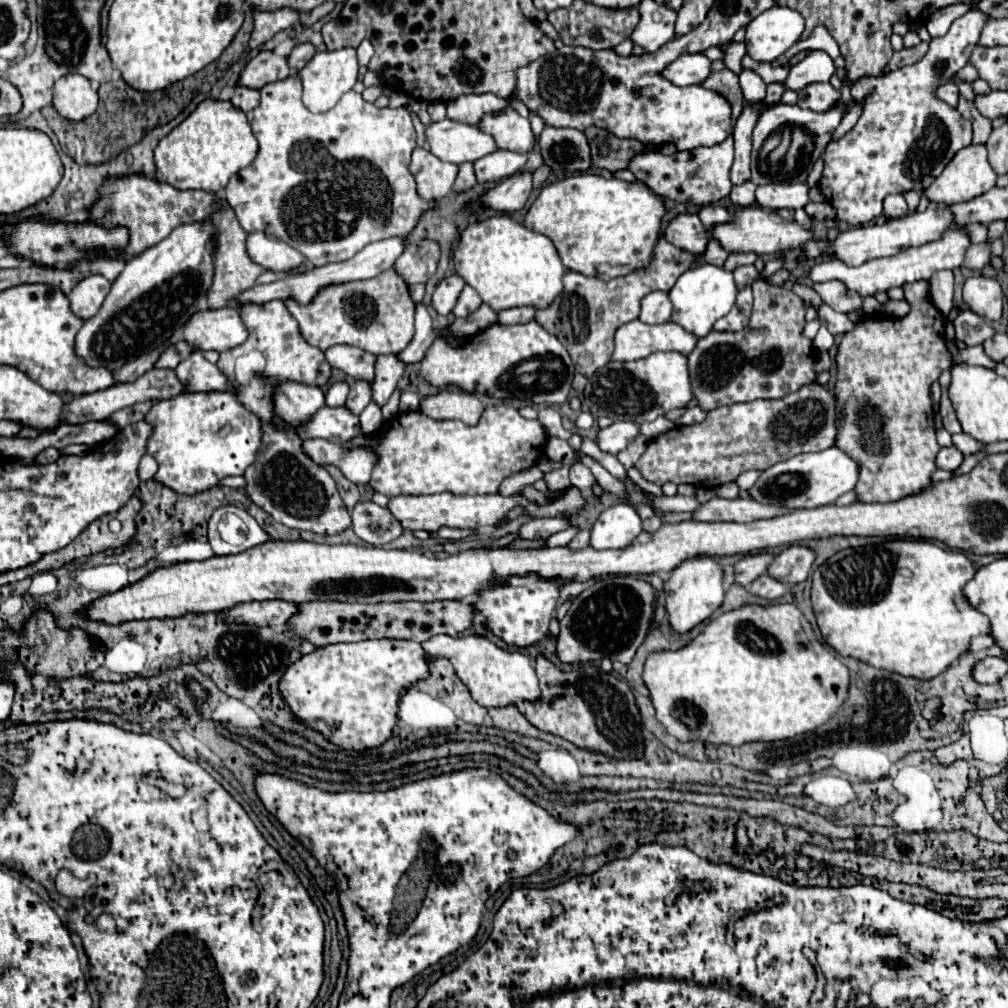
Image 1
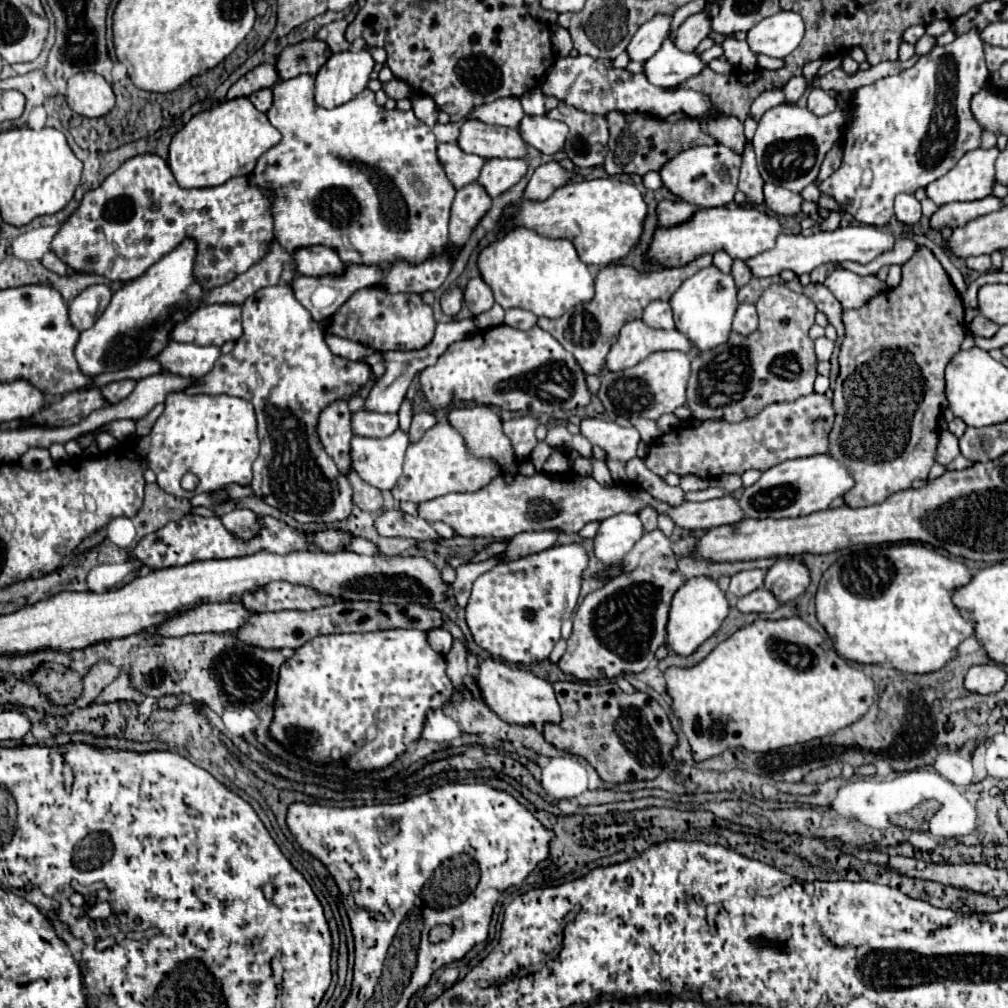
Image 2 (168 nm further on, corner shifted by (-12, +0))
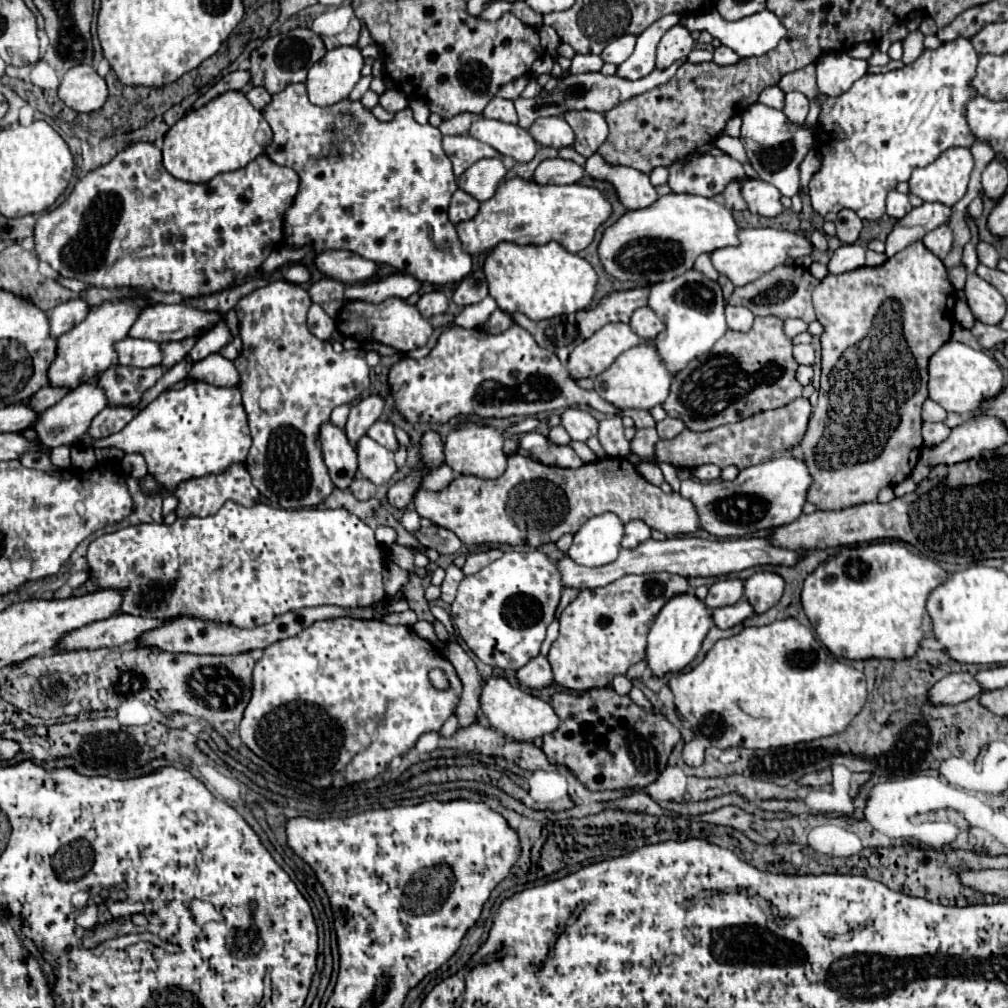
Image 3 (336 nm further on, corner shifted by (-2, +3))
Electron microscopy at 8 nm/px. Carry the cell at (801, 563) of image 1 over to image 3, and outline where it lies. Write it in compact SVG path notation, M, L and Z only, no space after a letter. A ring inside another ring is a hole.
M758 571L744 583L744 597L754 605L754 613L762 615L774 607L784 591L784 581L776 573Z

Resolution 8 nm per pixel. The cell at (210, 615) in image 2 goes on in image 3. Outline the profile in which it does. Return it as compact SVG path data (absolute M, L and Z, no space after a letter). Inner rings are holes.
M118 615L118 617L110 617L110 621L94 621L94 625L86 625L86 629L78 629L78 633L70 633L70 637L62 641L62 649L56 651L132 645L144 631L160 627L162 623L164 621L160 619L144 619L134 615Z

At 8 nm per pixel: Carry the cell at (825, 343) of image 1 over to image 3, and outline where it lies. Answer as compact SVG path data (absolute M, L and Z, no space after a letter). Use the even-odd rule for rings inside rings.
M796 345L794 359L798 365L812 365L814 363L814 349L812 345Z

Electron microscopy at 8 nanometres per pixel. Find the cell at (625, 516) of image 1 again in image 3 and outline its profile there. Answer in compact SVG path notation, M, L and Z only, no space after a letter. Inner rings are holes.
M604 513L588 519L568 549L568 557L578 565L600 567L618 557L624 525L614 513Z

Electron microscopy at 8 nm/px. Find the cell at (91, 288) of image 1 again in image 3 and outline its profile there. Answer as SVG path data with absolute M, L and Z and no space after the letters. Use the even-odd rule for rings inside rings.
M70 299L66 303L60 303L50 311L50 335L60 337L62 333L70 331L74 325L78 325L88 315L88 305L82 299Z

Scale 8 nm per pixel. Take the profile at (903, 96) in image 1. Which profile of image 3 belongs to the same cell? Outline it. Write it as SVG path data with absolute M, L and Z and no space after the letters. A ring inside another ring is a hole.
M958 37L950 43L942 43L934 51L926 49L914 63L902 69L882 75L868 73L838 97L818 95L822 109L818 115L814 149L822 157L822 167L810 181L814 211L826 215L828 211L838 213L842 209L852 209L858 217L876 221L884 215L886 193L896 189L900 181L908 181L916 167L936 161L938 155L950 147L972 147L976 137L966 123L966 103L978 95L972 87L976 65L978 53L972 43Z

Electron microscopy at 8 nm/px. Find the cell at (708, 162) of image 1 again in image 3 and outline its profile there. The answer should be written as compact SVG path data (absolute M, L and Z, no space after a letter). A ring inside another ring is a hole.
M702 155L692 161L678 159L670 167L668 185L674 193L714 197L722 193L730 181L746 181L746 179L748 177L746 177L744 165L734 157Z

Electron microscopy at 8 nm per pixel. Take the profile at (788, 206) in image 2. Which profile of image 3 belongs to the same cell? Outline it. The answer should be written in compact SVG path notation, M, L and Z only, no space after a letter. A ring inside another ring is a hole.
M748 179L742 183L742 197L746 197L748 209L762 217L776 217L782 213L782 193L766 181Z

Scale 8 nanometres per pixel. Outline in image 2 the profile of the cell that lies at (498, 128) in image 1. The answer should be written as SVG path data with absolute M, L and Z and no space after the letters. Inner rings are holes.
M524 116L518 132L524 136L528 146L540 150L542 154L556 154L564 146L568 126L548 116Z

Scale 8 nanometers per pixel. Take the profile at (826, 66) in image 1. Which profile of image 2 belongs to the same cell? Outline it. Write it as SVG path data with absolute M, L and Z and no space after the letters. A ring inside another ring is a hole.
M794 76L786 86L784 86L784 94L786 94L786 100L788 102L798 102L800 100L800 96L806 92L806 88L808 88L808 84L806 84L806 80L804 80L804 76Z

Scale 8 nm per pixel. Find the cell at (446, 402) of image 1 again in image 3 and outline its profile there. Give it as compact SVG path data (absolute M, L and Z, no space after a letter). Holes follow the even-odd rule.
M474 423L460 425L446 437L446 449L444 449L446 465L450 465L458 475L496 479L506 469L506 455L502 451L502 443L504 443L504 437L494 427L474 425Z

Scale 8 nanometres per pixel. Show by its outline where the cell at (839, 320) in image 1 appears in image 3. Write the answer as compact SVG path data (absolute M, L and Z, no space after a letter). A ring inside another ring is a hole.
M778 265L770 273L764 273L760 279L756 279L744 287L736 287L730 297L730 305L742 305L758 317L764 317L764 315L774 315L780 319L796 317L796 319L810 323L816 319L814 307L812 307L812 291L818 283L820 283L820 279L816 279L806 267Z

